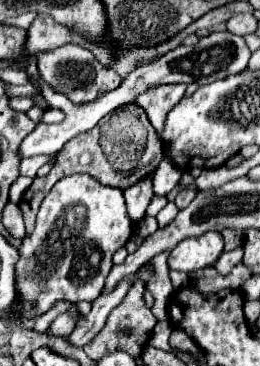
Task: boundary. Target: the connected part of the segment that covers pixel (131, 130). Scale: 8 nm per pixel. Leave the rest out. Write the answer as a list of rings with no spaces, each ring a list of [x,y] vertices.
[[[129,104],[113,110],[113,114],[107,114],[93,130],[87,130],[85,134],[79,134],[77,138],[71,138],[69,144],[63,146],[63,150],[57,154],[57,162],[51,168],[51,172],[43,178],[35,178],[31,188],[23,194],[21,200],[21,212],[25,216],[25,228],[27,234],[33,232],[35,228],[35,216],[39,212],[41,200],[49,194],[49,190],[55,186],[57,180],[77,174],[77,172],[87,172],[95,176],[99,182],[109,184],[109,186],[119,186],[119,188],[129,188],[137,180],[141,180],[149,170],[155,172],[157,164],[163,158],[163,142],[157,138],[155,128],[151,126],[145,110],[141,110],[139,104]]]

